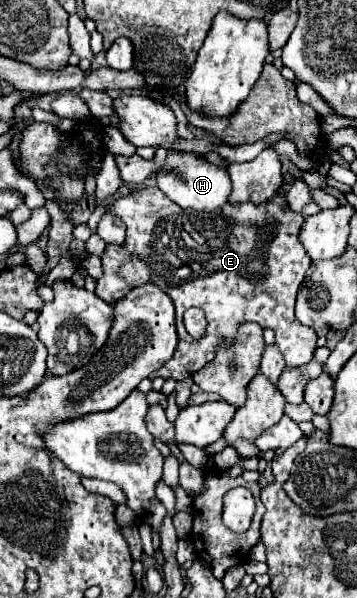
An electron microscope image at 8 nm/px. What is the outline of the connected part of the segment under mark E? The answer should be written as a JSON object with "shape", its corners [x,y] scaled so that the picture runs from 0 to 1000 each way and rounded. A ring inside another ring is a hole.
{"shape":[[[437,311],[375,318],[370,328],[336,328],[297,344],[353,378],[347,411],[303,408],[286,431],[291,458],[269,475],[269,492],[303,508],[325,508],[359,492],[359,475],[336,462],[347,435],[387,428],[420,448],[420,472],[459,485],[493,512],[499,582],[487,595],[426,632],[515,635],[605,599],[611,575],[661,562],[683,538],[717,538],[773,559],[773,582],[796,592],[807,615],[852,612],[874,602],[885,555],[846,545],[824,528],[824,505],[868,428],[835,405],[852,361],[807,351],[796,328],[768,328],[739,341],[627,341],[605,355],[543,355],[487,341]],[[532,512],[560,512],[577,525],[577,559],[549,569],[510,542],[510,525]]]}

